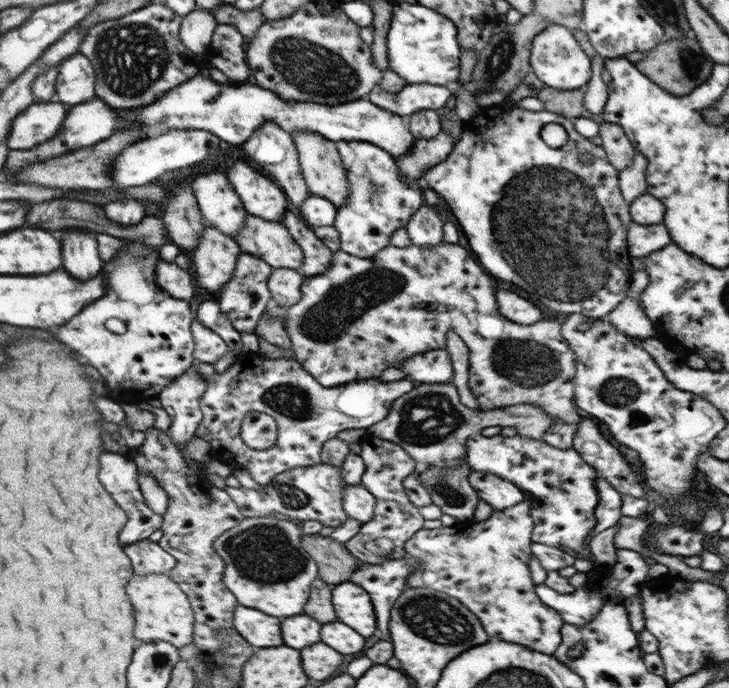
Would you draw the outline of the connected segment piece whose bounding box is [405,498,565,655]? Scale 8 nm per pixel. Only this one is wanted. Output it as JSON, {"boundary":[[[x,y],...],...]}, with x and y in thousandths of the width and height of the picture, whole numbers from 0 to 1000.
{"boundary":[[[724,724],[719,728],[708,733],[708,735],[700,735],[697,740],[691,741],[676,741],[675,747],[661,759],[656,757],[641,757],[631,759],[627,765],[623,766],[610,766],[606,763],[602,767],[595,769],[576,769],[573,773],[569,773],[557,788],[556,788],[556,802],[561,808],[568,811],[575,811],[578,821],[567,831],[558,837],[558,853],[561,855],[594,855],[595,858],[606,859],[608,862],[615,863],[615,866],[621,866],[626,872],[630,872],[639,884],[645,885],[645,890],[649,890],[656,898],[664,916],[669,919],[669,924],[680,924],[683,930],[691,930],[691,933],[704,933],[713,939],[727,942],[735,948],[742,948],[743,951],[759,952],[760,946],[768,939],[771,933],[770,926],[770,913],[775,906],[771,901],[771,897],[754,881],[749,881],[735,863],[734,850],[730,839],[728,828],[726,824],[727,813],[731,810],[731,802],[728,801],[730,775],[733,767],[733,757],[728,751],[727,735],[730,735],[731,725]]]}

